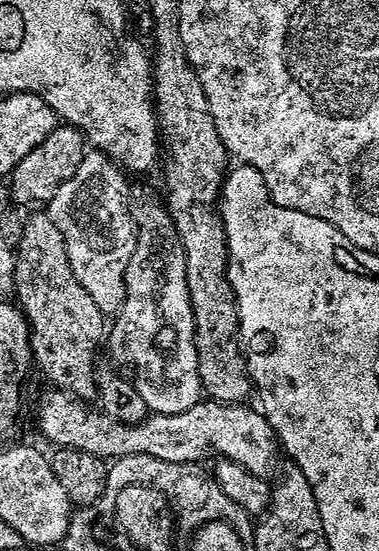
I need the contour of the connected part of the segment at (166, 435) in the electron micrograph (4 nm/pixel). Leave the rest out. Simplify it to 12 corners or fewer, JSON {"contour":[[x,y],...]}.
{"contour":[[60,387],[36,420],[53,445],[165,462],[233,460],[272,478],[267,415],[211,398],[140,424]]}

